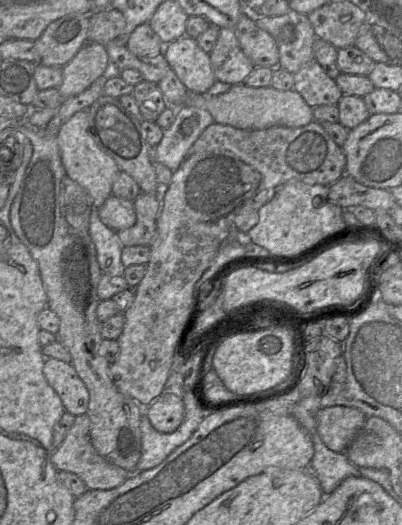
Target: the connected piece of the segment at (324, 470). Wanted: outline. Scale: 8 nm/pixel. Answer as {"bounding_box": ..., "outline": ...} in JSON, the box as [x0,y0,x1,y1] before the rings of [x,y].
{"bounding_box":[308,432,361,496],"outline":[[[308,432],[313,442],[314,456],[309,470],[318,478],[324,496],[331,494],[347,477],[361,476],[359,469],[344,452],[330,450],[318,433]]]}

